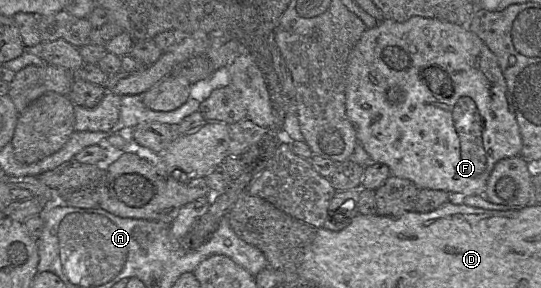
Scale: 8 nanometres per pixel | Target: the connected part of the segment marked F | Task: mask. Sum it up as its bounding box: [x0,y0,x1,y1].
[346,16,522,198]

